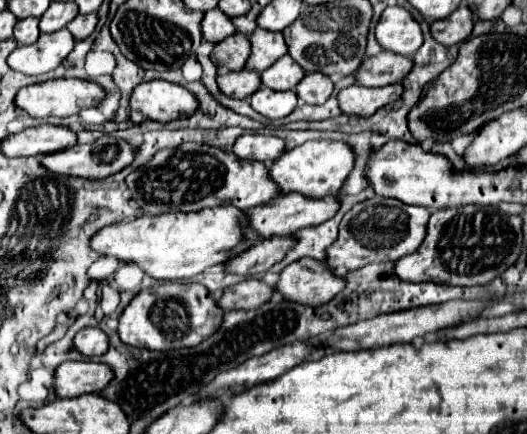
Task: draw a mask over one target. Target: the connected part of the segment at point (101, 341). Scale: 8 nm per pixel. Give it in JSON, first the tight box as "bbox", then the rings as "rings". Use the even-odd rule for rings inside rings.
{"bbox":[74,328,108,356],"rings":[[[84,328],[74,336],[74,346],[82,356],[100,356],[106,352],[108,338],[100,328]]]}

